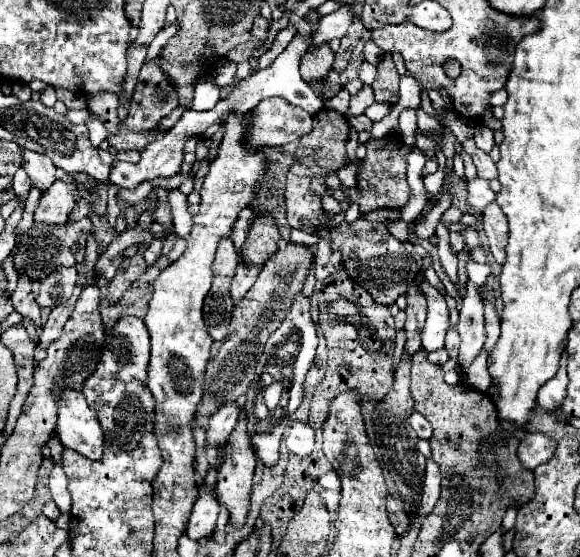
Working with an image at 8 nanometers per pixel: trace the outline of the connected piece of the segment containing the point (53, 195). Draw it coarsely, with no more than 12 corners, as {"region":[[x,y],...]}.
{"region":[[56,180],[42,192],[36,224],[68,222],[78,188]]}

